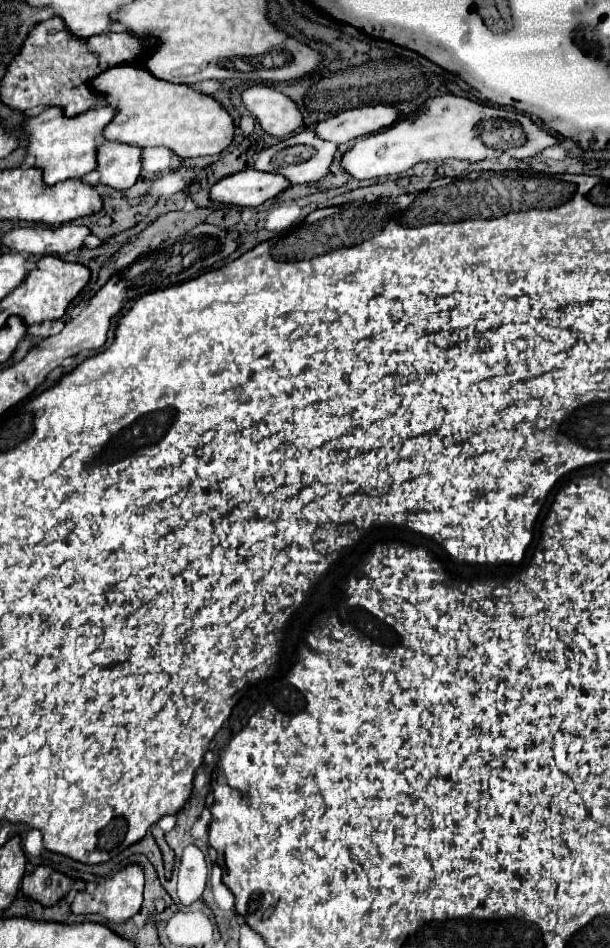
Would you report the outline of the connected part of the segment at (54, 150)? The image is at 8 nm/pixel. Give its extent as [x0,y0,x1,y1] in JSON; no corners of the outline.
[25,104,115,184]

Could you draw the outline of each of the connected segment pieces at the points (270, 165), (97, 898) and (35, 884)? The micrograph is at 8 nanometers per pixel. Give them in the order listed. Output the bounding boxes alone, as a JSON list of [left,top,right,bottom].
[[255,130,337,184],[87,864,143,922],[23,866,79,906]]

